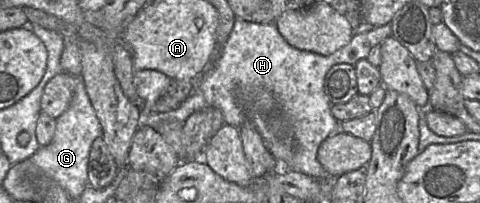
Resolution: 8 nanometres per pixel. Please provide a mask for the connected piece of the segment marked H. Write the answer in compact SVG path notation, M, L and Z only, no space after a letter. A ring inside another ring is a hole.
M236 19L233 29L221 51L221 55L214 65L198 78L197 91L205 99L206 105L219 110L227 125L240 128L245 124L246 99L256 98L256 95L269 94L275 101L274 115L279 122L279 127L284 135L292 135L295 139L295 150L288 170L302 172L313 178L328 176L318 161L318 150L321 143L330 135L343 132L341 124L331 114L331 103L324 91L324 78L328 70L335 64L347 63L355 65L360 59L366 59L370 50L380 45L391 36L390 24L376 27L365 33L353 35L351 41L334 53L324 56L310 51L304 51L291 46L280 34L276 23L254 23Z

